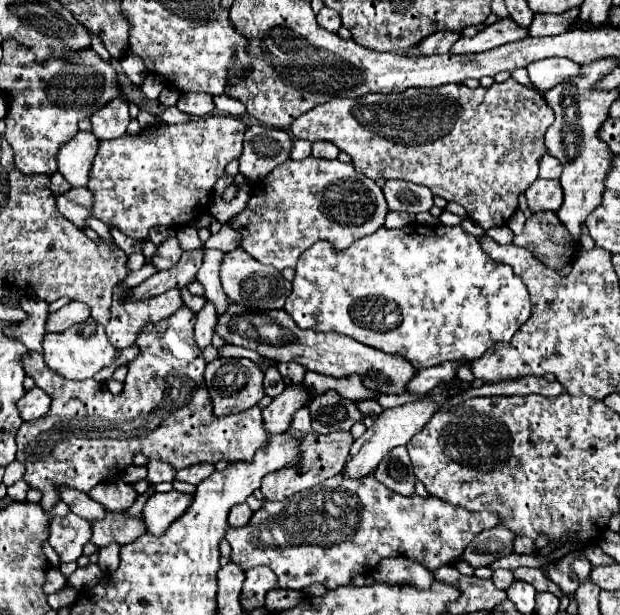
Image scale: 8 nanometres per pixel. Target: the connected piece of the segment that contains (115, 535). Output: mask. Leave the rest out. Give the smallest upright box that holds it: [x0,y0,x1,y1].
[91,512,145,548]

